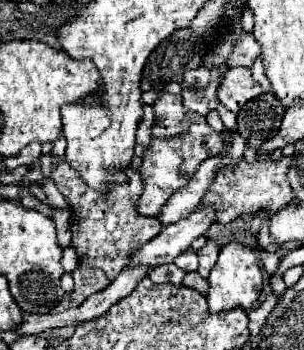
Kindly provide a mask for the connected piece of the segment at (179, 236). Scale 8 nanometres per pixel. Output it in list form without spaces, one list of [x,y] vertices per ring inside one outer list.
[[[197,206],[191,216],[179,220],[173,226],[165,226],[155,240],[141,246],[137,254],[131,256],[129,264],[169,264],[173,262],[185,248],[191,246],[195,238],[207,232],[207,228],[215,222],[215,208],[211,206]]]

